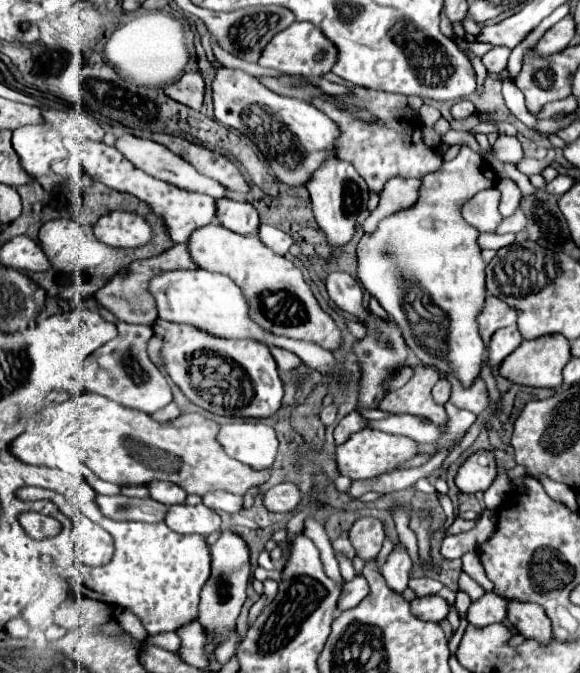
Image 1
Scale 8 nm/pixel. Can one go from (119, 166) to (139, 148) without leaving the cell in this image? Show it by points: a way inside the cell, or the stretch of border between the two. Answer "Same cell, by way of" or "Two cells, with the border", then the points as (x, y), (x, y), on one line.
Two cells, with the border (115, 146), (115, 149), (120, 151), (125, 159), (131, 161), (135, 167), (144, 171), (147, 175), (190, 192), (205, 194)

